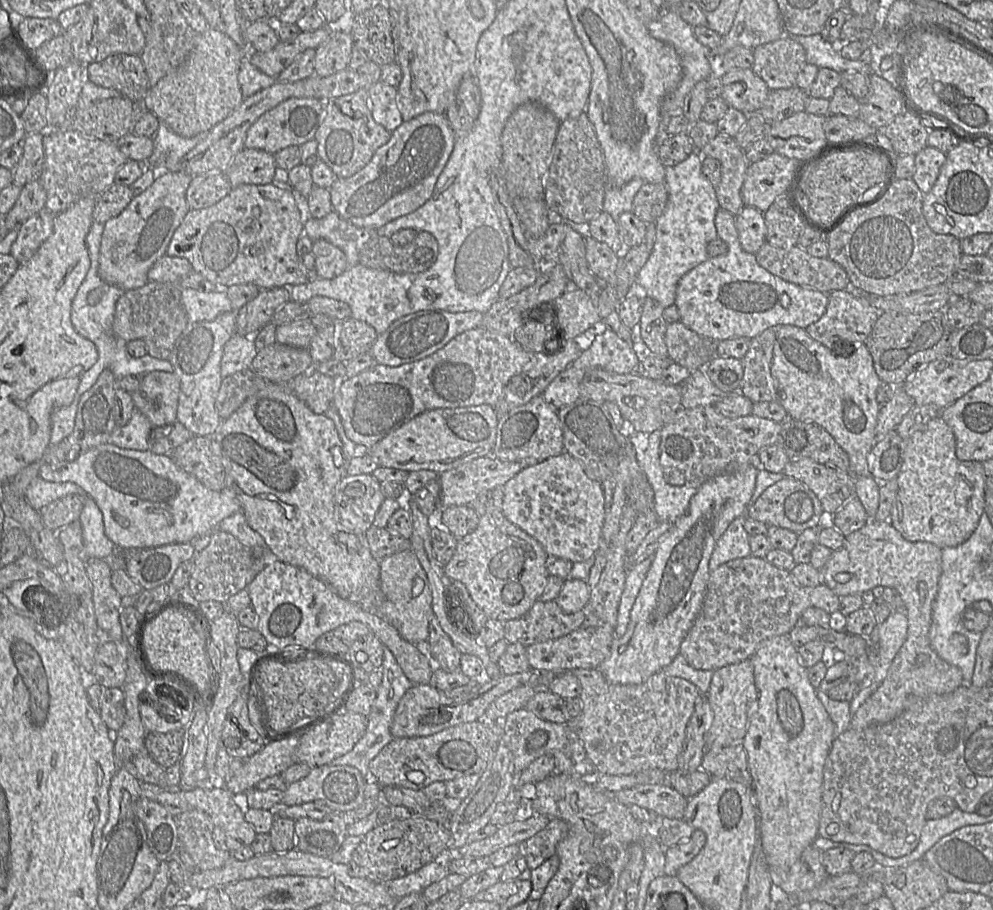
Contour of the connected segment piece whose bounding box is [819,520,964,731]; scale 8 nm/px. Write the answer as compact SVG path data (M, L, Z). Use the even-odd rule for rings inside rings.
M869 520L864 527L846 536L843 545L832 551L829 560L819 570L822 583L839 597L862 594L872 591L877 586L896 589L902 598L903 611L908 619L908 632L904 644L896 653L878 688L852 716L849 729L858 731L874 724L886 724L899 716L913 701L931 695L950 693L964 684L961 670L940 658L930 644L932 608L938 592L941 565L942 549L938 546L929 542L910 542L904 539L888 520Z

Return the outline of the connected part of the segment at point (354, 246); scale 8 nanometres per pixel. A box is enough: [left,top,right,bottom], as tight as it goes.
[304,211,378,268]

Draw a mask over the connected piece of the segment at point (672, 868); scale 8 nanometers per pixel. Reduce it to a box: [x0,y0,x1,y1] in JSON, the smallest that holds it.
[664,830,705,876]

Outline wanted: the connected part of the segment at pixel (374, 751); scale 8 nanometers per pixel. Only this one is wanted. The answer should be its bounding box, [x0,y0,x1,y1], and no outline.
[330,647,413,779]

